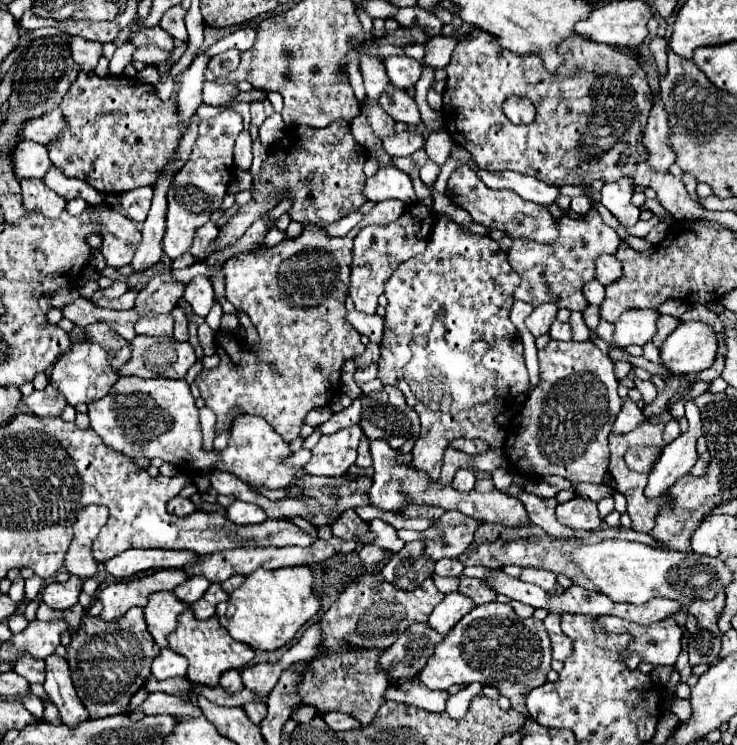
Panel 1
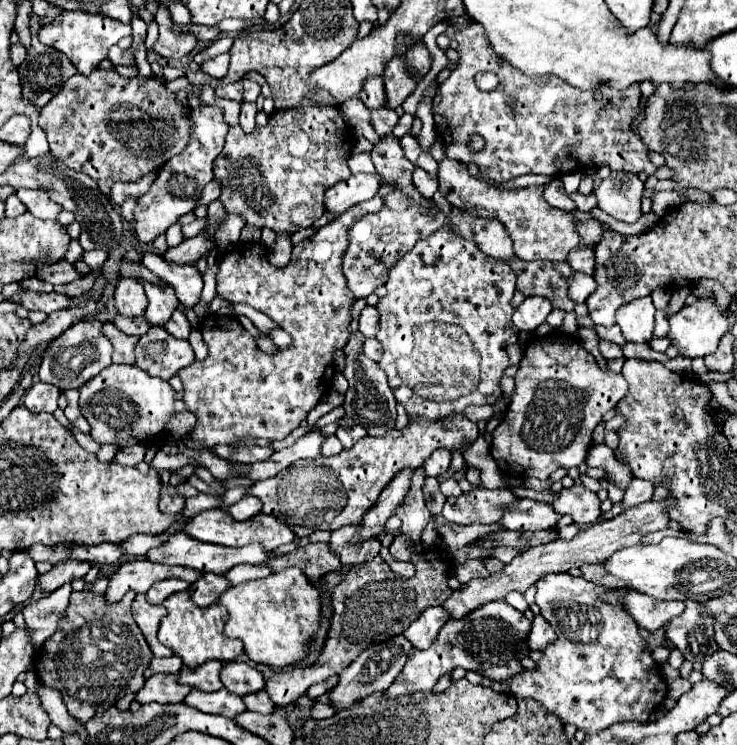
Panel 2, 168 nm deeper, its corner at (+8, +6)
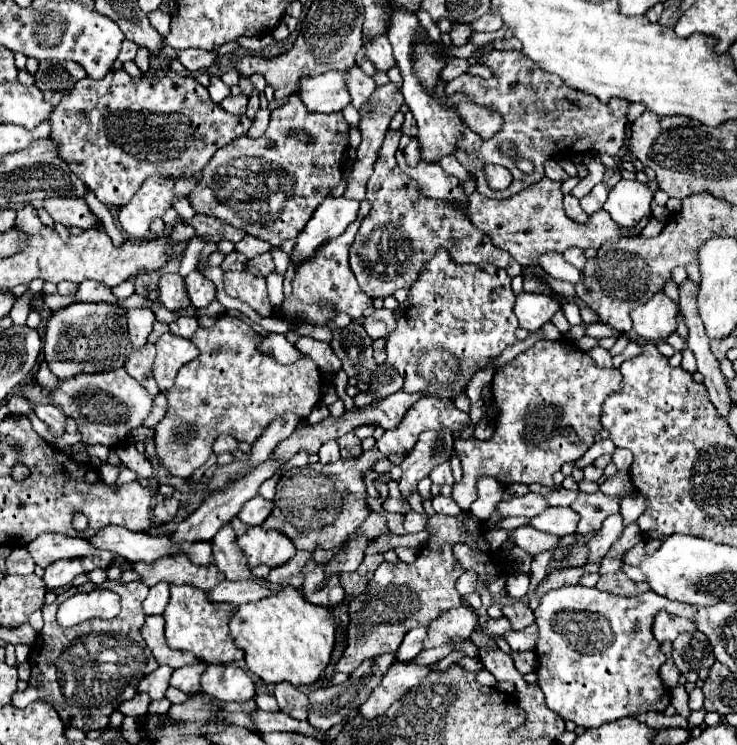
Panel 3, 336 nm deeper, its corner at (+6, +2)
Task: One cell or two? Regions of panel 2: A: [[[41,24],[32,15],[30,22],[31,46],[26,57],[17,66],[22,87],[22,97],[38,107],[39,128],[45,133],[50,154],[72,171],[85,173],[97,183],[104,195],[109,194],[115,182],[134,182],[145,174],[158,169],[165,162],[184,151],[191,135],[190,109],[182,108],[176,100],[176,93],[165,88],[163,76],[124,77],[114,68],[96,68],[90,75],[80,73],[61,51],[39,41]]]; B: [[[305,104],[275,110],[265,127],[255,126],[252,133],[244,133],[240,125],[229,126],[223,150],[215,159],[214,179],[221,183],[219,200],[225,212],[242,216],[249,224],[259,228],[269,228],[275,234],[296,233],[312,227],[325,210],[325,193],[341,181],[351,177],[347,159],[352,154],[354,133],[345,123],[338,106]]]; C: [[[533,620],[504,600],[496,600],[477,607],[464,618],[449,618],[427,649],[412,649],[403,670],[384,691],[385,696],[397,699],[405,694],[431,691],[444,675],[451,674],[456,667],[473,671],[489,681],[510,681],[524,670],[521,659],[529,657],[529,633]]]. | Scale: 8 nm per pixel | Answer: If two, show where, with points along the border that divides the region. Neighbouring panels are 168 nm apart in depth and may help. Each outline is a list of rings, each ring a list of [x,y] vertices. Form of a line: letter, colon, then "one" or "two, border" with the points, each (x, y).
A: two, border (78, 72), (75, 72), (40, 110)
B: one
C: one

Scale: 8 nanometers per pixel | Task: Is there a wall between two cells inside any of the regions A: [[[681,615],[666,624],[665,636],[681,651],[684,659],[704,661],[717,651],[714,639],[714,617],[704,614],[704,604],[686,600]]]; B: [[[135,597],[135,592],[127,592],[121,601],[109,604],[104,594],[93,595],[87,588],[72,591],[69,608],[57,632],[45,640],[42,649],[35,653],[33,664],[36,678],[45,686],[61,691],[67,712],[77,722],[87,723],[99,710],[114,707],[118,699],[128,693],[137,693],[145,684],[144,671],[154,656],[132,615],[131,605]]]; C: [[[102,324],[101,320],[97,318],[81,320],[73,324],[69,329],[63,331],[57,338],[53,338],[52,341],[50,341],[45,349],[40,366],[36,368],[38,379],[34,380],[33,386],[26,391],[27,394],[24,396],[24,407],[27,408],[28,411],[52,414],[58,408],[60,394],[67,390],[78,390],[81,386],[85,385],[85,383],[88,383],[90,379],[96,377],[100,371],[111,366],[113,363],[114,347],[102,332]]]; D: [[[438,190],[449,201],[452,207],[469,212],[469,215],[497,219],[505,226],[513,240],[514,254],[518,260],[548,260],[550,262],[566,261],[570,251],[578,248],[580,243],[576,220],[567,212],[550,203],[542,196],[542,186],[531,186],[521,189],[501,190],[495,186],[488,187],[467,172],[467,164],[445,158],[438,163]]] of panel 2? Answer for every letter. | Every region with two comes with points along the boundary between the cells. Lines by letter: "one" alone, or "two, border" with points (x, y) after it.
A: one
B: one
C: two, border (37, 379), (49, 382), (63, 392)
D: one

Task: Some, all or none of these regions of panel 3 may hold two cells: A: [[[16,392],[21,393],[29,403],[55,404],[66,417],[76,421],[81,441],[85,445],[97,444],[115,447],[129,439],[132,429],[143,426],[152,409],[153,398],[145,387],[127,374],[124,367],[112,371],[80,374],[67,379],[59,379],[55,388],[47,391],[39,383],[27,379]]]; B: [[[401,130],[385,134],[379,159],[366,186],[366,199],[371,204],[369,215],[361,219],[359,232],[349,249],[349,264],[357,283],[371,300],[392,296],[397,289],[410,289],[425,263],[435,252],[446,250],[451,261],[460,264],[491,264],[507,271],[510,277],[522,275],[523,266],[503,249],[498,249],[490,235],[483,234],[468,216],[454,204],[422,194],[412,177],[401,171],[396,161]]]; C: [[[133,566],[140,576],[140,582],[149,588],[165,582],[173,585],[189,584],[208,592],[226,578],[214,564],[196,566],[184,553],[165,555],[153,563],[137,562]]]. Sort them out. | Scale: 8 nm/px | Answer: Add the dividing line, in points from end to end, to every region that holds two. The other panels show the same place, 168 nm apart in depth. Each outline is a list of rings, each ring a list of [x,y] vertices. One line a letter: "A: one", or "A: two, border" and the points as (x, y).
A: one
B: one
C: one

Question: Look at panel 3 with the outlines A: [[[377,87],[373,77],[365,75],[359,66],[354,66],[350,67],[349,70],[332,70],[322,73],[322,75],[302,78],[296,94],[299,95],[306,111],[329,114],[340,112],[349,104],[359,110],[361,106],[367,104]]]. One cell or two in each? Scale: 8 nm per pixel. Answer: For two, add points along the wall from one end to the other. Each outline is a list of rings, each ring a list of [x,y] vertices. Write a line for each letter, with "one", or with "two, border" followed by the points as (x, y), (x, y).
A: two, border (346, 70), (344, 76), (345, 85), (351, 103)

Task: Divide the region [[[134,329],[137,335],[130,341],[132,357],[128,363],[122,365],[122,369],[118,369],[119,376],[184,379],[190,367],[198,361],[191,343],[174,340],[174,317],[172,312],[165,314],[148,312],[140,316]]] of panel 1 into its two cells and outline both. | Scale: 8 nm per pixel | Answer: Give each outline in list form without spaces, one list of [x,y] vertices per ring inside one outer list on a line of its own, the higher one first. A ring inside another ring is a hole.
[[[148,312],[140,316],[135,327],[137,335],[152,337],[172,337],[174,332],[174,317],[172,312],[157,314]]]
[[[136,335],[130,343],[132,345],[132,357],[128,363],[122,365],[122,369],[118,369],[119,376],[184,379],[190,367],[198,361],[193,345],[189,342],[176,341],[173,336]]]

